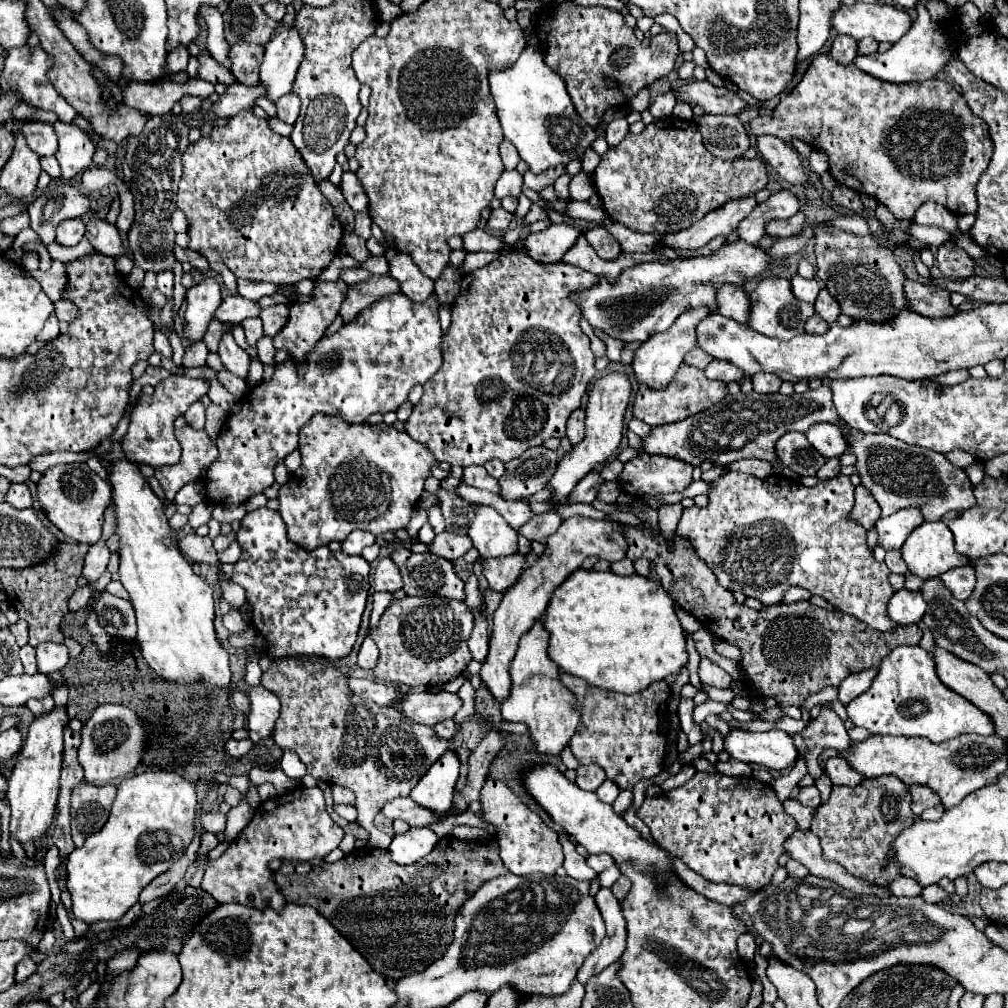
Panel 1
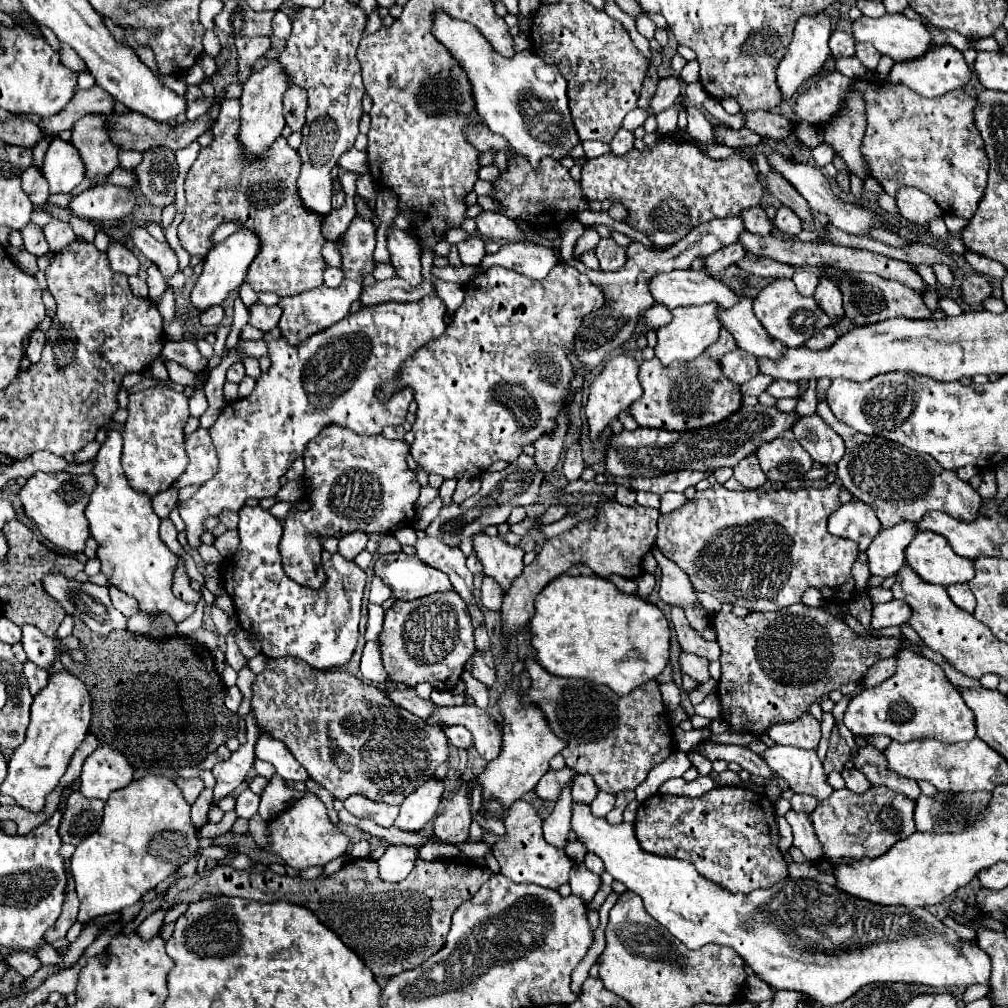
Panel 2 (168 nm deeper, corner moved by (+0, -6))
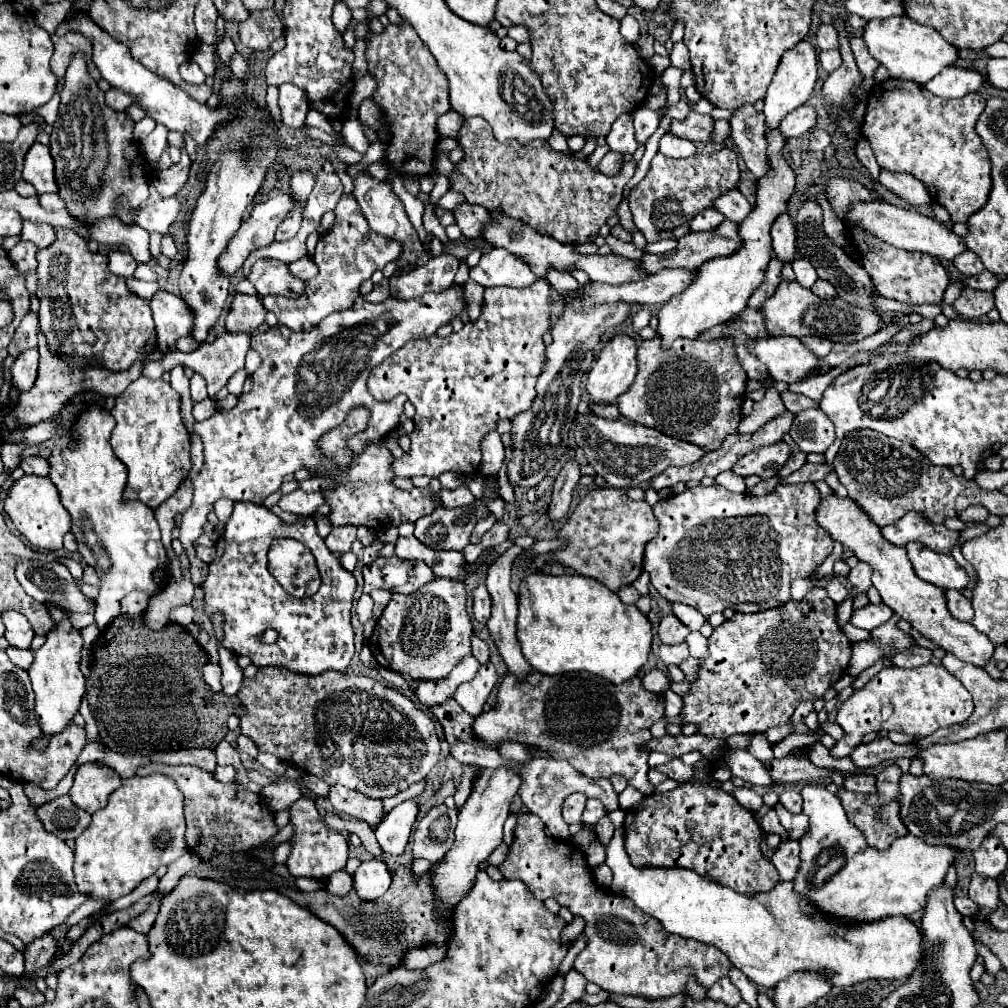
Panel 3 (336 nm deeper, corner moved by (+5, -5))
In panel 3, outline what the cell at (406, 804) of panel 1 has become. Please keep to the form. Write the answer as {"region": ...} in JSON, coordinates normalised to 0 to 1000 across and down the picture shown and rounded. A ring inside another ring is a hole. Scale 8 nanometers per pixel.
{"region":[[[330,780],[326,786],[326,794],[330,798],[330,802],[336,808],[344,808],[350,810],[354,813],[364,815],[368,821],[372,821],[372,817],[376,815],[376,812],[380,810],[380,798],[376,794],[364,792],[358,786],[346,784],[342,780]]]}

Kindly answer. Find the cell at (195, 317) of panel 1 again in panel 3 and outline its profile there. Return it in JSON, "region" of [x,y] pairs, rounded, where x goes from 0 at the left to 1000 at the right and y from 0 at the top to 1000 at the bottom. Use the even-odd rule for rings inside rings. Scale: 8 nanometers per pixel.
{"region":[[[275,192],[275,194],[269,194],[257,202],[253,202],[251,210],[247,212],[245,218],[241,218],[239,226],[235,228],[235,232],[231,234],[231,238],[227,238],[223,250],[219,250],[219,258],[215,258],[215,266],[221,274],[231,274],[239,264],[241,260],[247,256],[249,250],[257,248],[257,246],[265,246],[271,242],[271,234],[273,234],[273,228],[275,224],[279,222],[279,218],[283,216],[283,212],[291,206],[291,198],[289,194],[285,192]]]}

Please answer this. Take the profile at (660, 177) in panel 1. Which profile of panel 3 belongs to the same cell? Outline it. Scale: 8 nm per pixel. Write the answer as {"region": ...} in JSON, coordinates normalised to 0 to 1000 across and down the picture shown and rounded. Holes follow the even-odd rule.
{"region":[[[717,147],[705,153],[689,153],[686,157],[662,157],[656,151],[646,159],[642,175],[626,188],[624,206],[628,210],[630,224],[638,230],[642,240],[660,236],[674,238],[684,230],[684,220],[693,210],[707,206],[707,198],[719,190],[731,187],[733,181],[733,155],[725,147]]]}

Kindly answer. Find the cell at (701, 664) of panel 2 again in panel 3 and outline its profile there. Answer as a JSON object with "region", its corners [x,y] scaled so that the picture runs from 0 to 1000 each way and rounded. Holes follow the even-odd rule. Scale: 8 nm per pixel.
{"region":[[[656,639],[654,641],[654,651],[660,659],[670,659],[674,661],[676,657],[680,657],[684,653],[684,645],[682,645],[682,639],[672,639],[672,641],[660,641]]]}

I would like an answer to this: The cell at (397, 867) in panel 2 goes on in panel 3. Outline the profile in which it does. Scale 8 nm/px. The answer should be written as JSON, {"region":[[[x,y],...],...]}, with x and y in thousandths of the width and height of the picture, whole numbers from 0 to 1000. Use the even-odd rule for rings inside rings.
{"region":[[[374,851],[360,855],[350,867],[350,877],[360,893],[372,893],[380,889],[388,879],[386,857]]]}

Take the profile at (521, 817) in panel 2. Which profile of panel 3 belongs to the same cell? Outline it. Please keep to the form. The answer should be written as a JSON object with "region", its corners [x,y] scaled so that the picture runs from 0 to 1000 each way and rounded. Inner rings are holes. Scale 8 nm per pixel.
{"region":[[[515,806],[511,810],[511,833],[505,839],[503,851],[495,863],[501,873],[519,873],[531,891],[553,891],[557,899],[566,901],[570,909],[580,913],[582,938],[570,950],[568,960],[584,974],[590,974],[606,986],[656,992],[670,986],[680,986],[686,968],[689,968],[697,980],[705,980],[713,970],[723,968],[727,956],[719,944],[707,940],[705,937],[680,933],[660,925],[654,913],[636,905],[624,891],[606,887],[588,877],[580,847],[570,837],[541,829],[541,819],[525,806]]]}

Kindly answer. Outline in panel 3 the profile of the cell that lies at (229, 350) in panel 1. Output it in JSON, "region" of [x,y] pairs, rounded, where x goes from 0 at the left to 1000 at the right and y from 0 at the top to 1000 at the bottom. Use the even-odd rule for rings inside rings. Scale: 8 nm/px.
{"region":[[[239,367],[239,369],[233,369],[229,375],[227,375],[227,379],[225,379],[225,387],[229,389],[229,391],[239,391],[239,385],[241,385],[241,379],[243,379],[243,373],[245,373],[245,369],[243,367]]]}

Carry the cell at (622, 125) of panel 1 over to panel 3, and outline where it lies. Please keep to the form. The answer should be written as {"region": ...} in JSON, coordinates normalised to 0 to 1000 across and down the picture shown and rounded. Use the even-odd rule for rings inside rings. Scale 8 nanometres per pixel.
{"region":[[[620,113],[616,115],[604,135],[602,135],[602,143],[608,151],[614,151],[618,155],[624,155],[632,149],[632,139],[630,139],[630,129],[628,129],[628,115],[626,113]]]}

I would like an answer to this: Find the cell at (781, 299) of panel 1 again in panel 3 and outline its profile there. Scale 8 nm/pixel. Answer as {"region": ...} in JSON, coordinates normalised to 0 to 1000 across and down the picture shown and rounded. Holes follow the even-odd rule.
{"region":[[[777,278],[771,284],[769,292],[759,298],[757,310],[759,310],[759,325],[765,333],[789,333],[789,335],[818,333],[826,339],[850,339],[874,325],[874,315],[868,310],[848,306],[832,296],[814,298],[803,286],[797,286],[789,278],[787,280]]]}

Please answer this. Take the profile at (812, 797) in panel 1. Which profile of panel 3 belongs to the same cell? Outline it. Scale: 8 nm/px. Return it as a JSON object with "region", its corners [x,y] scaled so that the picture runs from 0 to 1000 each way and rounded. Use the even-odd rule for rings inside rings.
{"region":[[[781,784],[773,790],[773,796],[779,800],[779,804],[783,804],[785,808],[793,808],[795,806],[795,788],[791,784]]]}

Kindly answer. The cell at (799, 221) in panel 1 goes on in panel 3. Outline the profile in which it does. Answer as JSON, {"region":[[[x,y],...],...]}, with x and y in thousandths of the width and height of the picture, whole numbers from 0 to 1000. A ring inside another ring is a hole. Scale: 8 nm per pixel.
{"region":[[[725,188],[709,198],[709,208],[713,208],[721,218],[735,222],[735,218],[743,214],[743,208],[747,208],[747,204],[741,200],[741,196],[733,188]]]}

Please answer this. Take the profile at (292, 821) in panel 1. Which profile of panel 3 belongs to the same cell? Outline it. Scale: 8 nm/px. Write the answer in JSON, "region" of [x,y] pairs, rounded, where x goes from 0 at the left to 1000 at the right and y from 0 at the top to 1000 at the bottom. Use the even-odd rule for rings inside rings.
{"region":[[[297,792],[289,802],[287,802],[287,815],[293,821],[289,829],[289,847],[285,851],[285,861],[287,865],[295,869],[311,869],[318,873],[326,873],[326,869],[332,863],[342,861],[344,855],[344,831],[338,825],[332,825],[322,819],[322,815],[316,812],[314,800],[309,792]]]}

